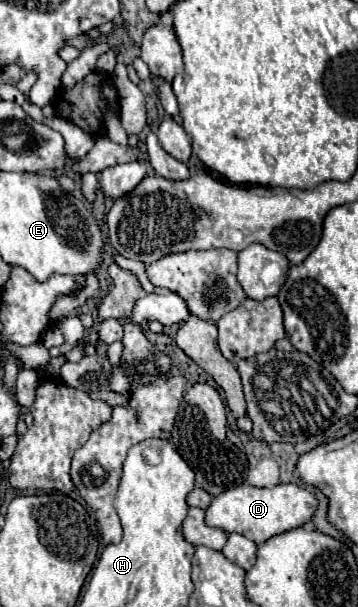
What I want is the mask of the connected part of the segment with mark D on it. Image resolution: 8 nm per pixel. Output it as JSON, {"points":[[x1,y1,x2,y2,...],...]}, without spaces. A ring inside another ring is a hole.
{"points":[[242,484,218,494,212,504,206,508,206,524,220,528,228,534,242,534,256,544,266,542,268,538,288,532,292,528,304,526,312,520,318,510,318,498,314,492,296,486,296,484,276,484,274,488,256,488,250,484]]}

